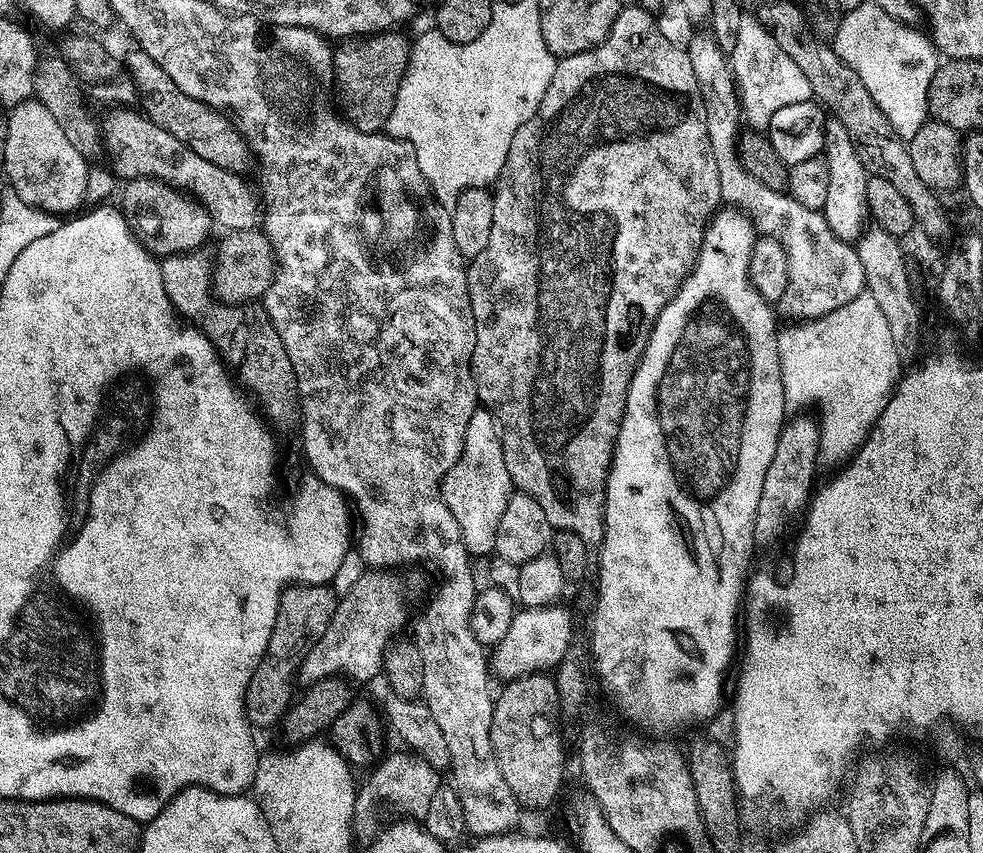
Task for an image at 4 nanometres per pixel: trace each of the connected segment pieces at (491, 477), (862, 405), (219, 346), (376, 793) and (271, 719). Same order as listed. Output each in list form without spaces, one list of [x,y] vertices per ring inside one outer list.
[[[478,410],[470,418],[460,460],[454,462],[454,466],[444,475],[442,491],[447,507],[452,504],[464,504],[464,512],[460,512],[460,520],[464,520],[464,524],[472,524],[472,520],[488,520],[488,516],[480,516],[480,512],[472,512],[472,508],[488,508],[488,504],[506,504],[508,497],[512,495],[514,485],[502,458],[502,442],[491,412]]]
[[[867,290],[830,314],[792,323],[796,324],[781,327],[776,334],[785,405],[804,410],[807,404],[823,401],[824,418],[818,422],[820,451],[825,461],[845,461],[864,443],[886,410],[902,375],[900,351],[894,346],[881,307]]]
[[[203,251],[170,254],[160,260],[162,284],[170,302],[187,323],[196,325],[208,335],[224,362],[240,374],[239,379],[249,384],[269,402],[269,410],[280,420],[295,421],[298,416],[296,379],[290,366],[290,354],[274,330],[268,311],[259,303],[225,304],[214,291],[214,264],[203,256]]]
[[[408,750],[399,751],[386,757],[384,761],[381,759],[371,769],[373,772],[365,778],[364,785],[359,785],[356,794],[357,813],[362,817],[372,812],[380,826],[391,825],[395,816],[409,816],[412,819],[409,821],[422,822],[430,810],[436,789],[442,784],[442,780],[436,777],[439,775],[434,774],[433,768],[422,757]]]
[[[305,584],[287,589],[280,597],[278,618],[268,643],[268,655],[258,662],[254,678],[250,678],[250,686],[244,695],[244,717],[253,729],[279,725],[293,703],[292,680],[294,684],[306,654],[310,654],[318,638],[326,634],[326,626],[330,626],[330,618],[336,609],[338,596],[330,589],[328,584]]]

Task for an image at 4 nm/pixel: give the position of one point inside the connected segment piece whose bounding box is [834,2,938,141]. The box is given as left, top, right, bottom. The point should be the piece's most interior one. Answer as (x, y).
(898, 65)

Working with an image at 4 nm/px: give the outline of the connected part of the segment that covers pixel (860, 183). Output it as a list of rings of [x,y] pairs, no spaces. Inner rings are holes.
[[[835,118],[825,119],[822,155],[826,162],[826,170],[830,170],[830,182],[827,184],[826,206],[822,211],[836,236],[849,242],[855,242],[859,238],[870,220],[866,202],[866,182],[870,173],[865,168],[856,145],[842,122]]]

